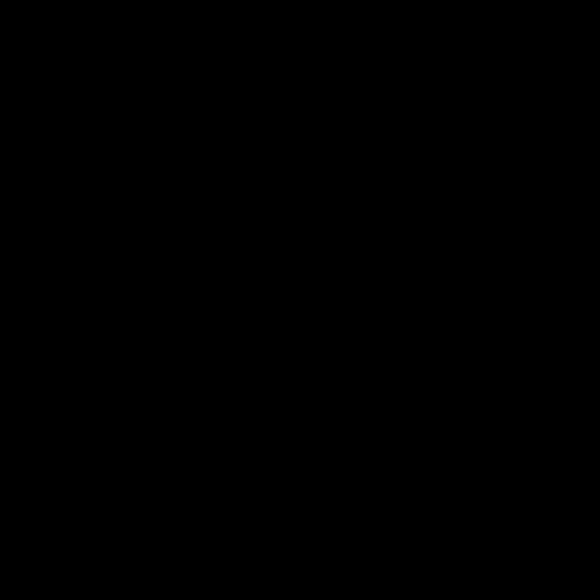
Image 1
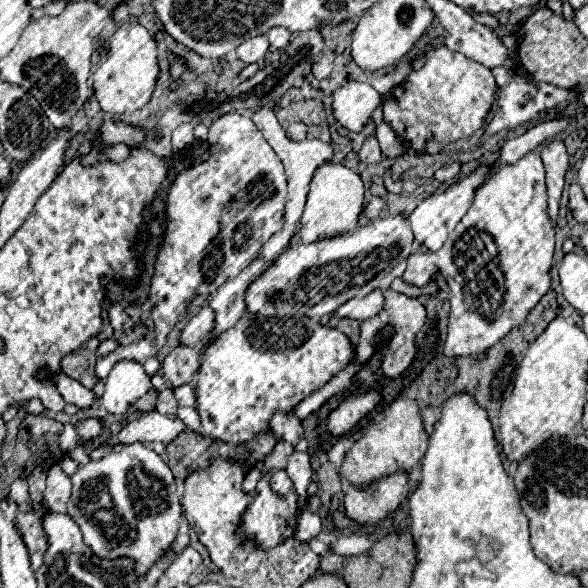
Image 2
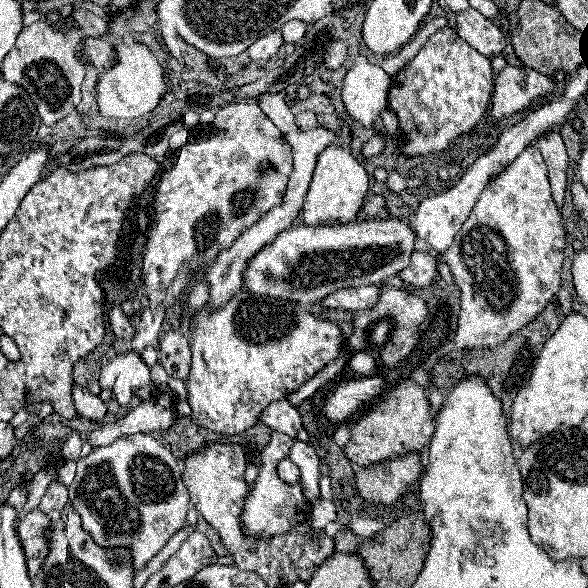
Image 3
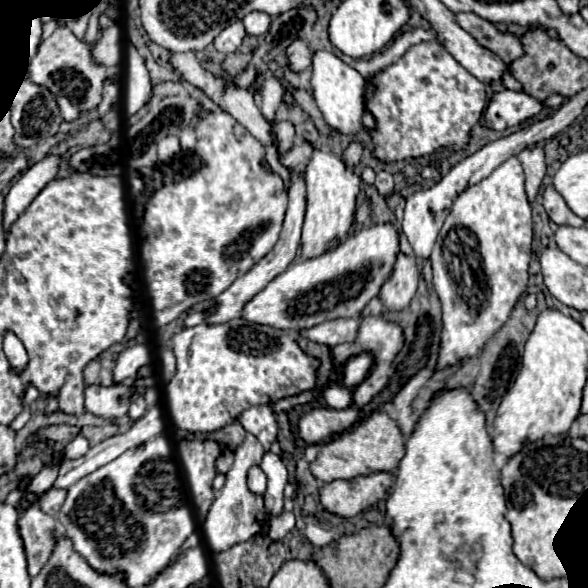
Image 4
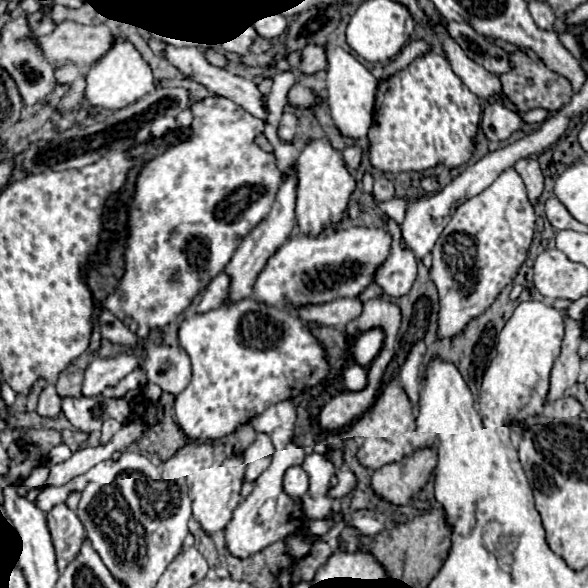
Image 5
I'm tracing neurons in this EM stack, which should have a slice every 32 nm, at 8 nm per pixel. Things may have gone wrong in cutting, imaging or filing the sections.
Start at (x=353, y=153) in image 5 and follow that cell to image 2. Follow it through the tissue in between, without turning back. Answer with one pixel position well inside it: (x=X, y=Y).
(x=370, y=153)

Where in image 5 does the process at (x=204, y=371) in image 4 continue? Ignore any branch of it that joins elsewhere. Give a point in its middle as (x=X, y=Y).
(x=247, y=358)

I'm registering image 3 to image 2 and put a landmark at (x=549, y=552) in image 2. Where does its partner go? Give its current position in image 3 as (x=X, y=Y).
(x=547, y=539)

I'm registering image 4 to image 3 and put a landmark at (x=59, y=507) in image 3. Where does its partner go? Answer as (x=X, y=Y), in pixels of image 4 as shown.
(x=60, y=506)

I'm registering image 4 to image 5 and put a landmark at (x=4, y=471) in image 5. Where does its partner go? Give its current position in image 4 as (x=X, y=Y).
(x=12, y=470)

